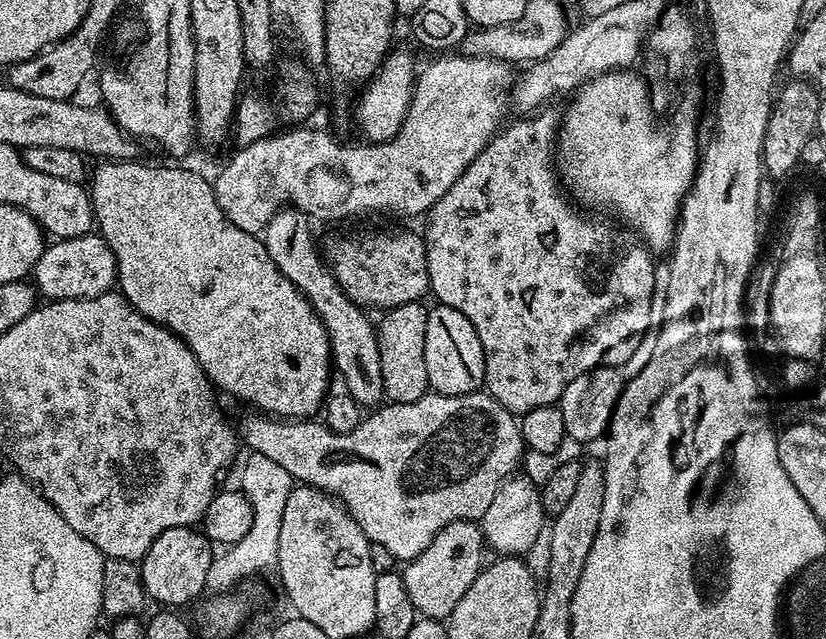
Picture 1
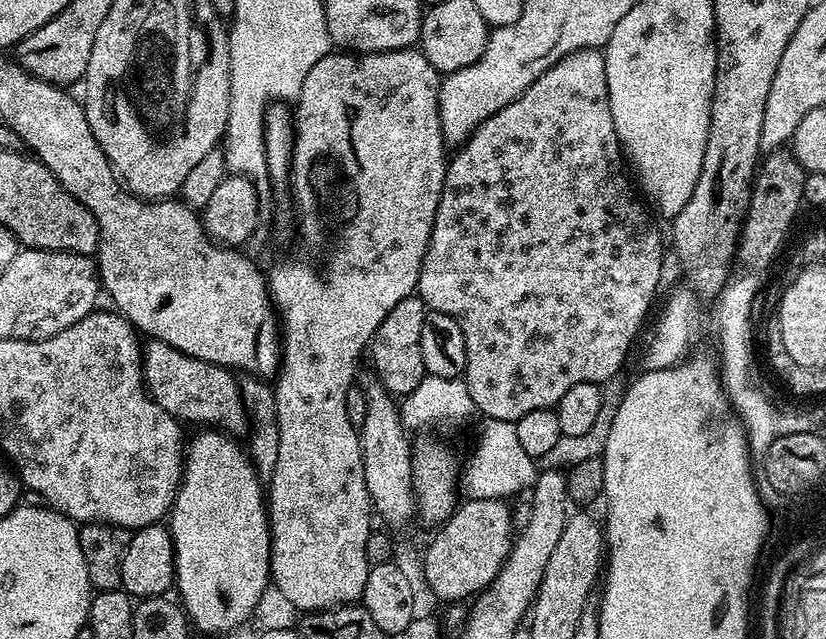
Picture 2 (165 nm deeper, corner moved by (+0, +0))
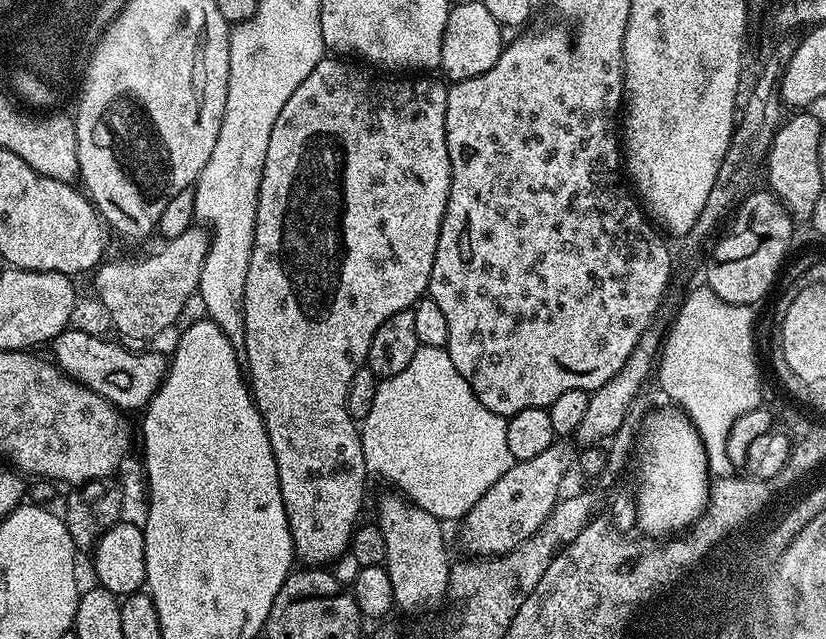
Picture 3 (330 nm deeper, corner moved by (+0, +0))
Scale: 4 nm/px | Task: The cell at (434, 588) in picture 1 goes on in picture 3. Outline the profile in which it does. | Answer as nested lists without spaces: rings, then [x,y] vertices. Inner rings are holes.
[[[557,439],[555,444],[542,450],[538,458],[515,461],[506,474],[502,474],[502,478],[498,478],[498,482],[474,502],[459,525],[460,540],[468,554],[476,558],[504,555],[539,530],[550,510],[554,510],[557,500],[561,499],[564,475],[572,466],[574,468],[574,454],[572,458],[572,448],[568,443],[567,439]]]

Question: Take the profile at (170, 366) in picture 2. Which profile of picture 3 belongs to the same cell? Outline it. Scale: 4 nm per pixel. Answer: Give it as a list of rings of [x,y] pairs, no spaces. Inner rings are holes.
[[[75,326],[59,332],[51,341],[51,348],[50,356],[57,368],[121,410],[147,408],[150,398],[159,390],[164,374],[168,371],[169,361],[165,357],[163,360],[156,352],[131,352],[120,344],[107,344],[102,337],[83,332]]]

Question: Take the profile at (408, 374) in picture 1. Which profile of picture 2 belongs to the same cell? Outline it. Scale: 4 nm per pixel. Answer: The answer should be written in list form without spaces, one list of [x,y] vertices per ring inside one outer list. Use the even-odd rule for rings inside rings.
[[[413,294],[402,298],[394,310],[382,318],[382,326],[372,335],[370,356],[372,352],[372,364],[377,378],[387,392],[393,397],[403,398],[418,390],[418,382],[422,382],[426,375],[422,362],[422,322],[426,305],[419,295]]]

